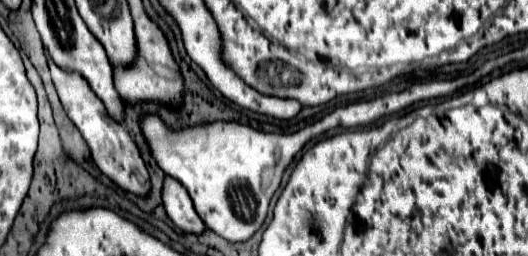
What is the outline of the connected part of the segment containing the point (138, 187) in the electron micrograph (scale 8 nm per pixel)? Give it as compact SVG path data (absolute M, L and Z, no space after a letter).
M46 51L46 59L48 59L48 67L50 67L54 87L60 95L62 105L64 105L64 111L70 117L70 121L78 127L84 141L88 143L88 147L92 151L92 159L98 165L98 169L104 175L108 175L122 189L144 197L150 189L148 171L146 171L146 165L140 157L136 143L132 141L132 137L128 135L124 125L120 125L118 121L110 119L110 115L106 115L106 107L102 107L102 101L94 95L94 91L90 91L90 85L84 83L82 77L76 71L62 71L62 67L58 67L56 63L50 63L48 51Z

